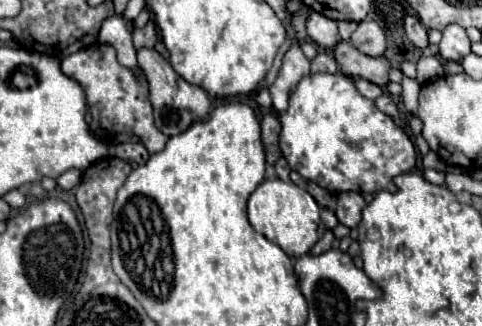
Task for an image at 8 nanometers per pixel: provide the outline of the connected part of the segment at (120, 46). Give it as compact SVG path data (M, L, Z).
M111 16L107 18L107 22L103 22L97 40L101 44L109 44L115 48L117 52L117 60L119 64L123 64L125 68L133 70L135 74L139 74L139 64L137 64L137 52L133 48L131 42L131 32L127 30L127 22L123 20L123 16Z

